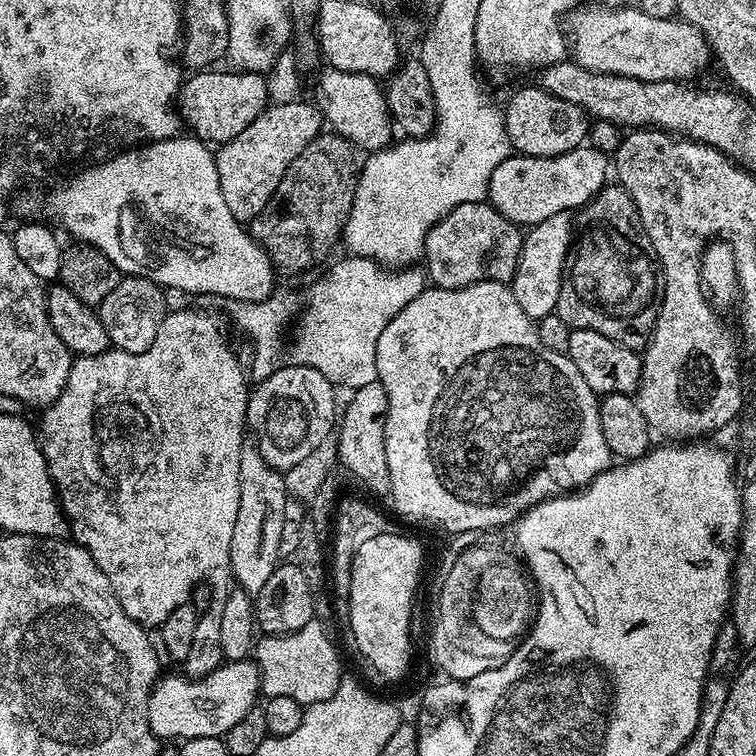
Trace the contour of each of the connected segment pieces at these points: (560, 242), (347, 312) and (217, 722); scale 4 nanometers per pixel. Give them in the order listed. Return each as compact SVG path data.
M566 212L550 214L550 218L531 225L524 232L524 245L510 287L514 298L518 298L518 306L522 306L524 313L534 322L557 311L556 303L560 300L560 287L566 284L566 265L569 263L570 249L574 244L572 218Z
M351 255L347 259L338 261L328 276L313 282L287 359L318 370L334 386L345 384L348 390L355 390L378 379L378 334L386 330L390 318L402 306L414 302L424 292L426 272L420 266L389 270L365 256Z
M255 659L230 660L214 669L210 674L189 678L183 674L177 676L161 675L152 685L152 692L148 696L148 725L154 735L161 741L168 742L171 736L177 736L177 741L196 738L221 737L228 733L230 726L234 726L250 709L257 707L256 696L260 691L260 668Z

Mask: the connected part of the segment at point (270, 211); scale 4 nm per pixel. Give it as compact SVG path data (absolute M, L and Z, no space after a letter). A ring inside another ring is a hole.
M324 130L290 162L286 174L282 174L282 182L278 182L278 190L274 190L262 214L250 222L252 237L264 247L273 269L304 272L338 244L358 175L356 155L357 149L346 138Z

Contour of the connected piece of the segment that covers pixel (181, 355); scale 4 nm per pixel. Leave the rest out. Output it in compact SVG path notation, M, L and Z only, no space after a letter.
M180 308L165 315L162 326L158 326L158 334L154 334L154 342L150 342L142 354L109 350L97 356L76 356L62 394L58 394L55 402L43 409L40 428L38 424L40 449L48 463L52 484L56 487L56 498L68 521L71 539L85 548L102 574L106 574L122 610L145 629L155 629L163 620L170 618L174 610L185 607L197 585L209 585L211 590L225 593L229 591L232 580L230 540L238 513L239 456L246 444L244 436L249 391L250 380L245 365L243 368L239 358L232 353L219 318L208 312L199 312L196 308Z

